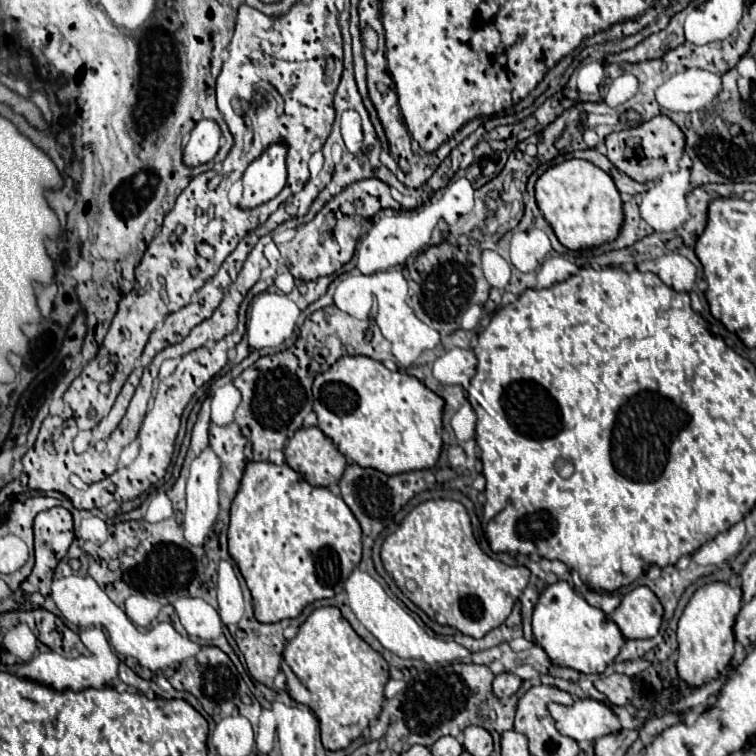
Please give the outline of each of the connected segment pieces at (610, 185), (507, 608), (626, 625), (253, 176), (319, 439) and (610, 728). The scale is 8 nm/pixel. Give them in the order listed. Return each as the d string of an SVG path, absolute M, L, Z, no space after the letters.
M566 159L550 167L538 177L534 191L544 219L554 229L558 241L572 251L598 247L612 241L624 221L620 191L616 189L612 177L590 161Z
M432 499L414 507L398 525L398 529L388 535L382 543L382 563L392 575L398 589L420 607L432 621L458 629L470 637L484 637L490 629L502 625L510 615L520 593L528 585L530 571L526 567L510 567L502 561L490 559L476 543L472 535L472 525L468 511L462 503L452 499Z
M636 587L620 605L606 615L608 621L616 623L626 639L648 639L656 637L662 623L662 605L648 587Z
M272 143L258 159L254 159L242 181L244 181L244 195L240 201L242 209L252 209L274 199L286 185L286 143Z
M300 427L284 447L286 463L304 475L310 485L338 483L346 459L318 427Z
M578 699L572 705L550 703L548 711L556 721L556 729L576 741L594 741L606 733L620 731L618 717L596 699Z

